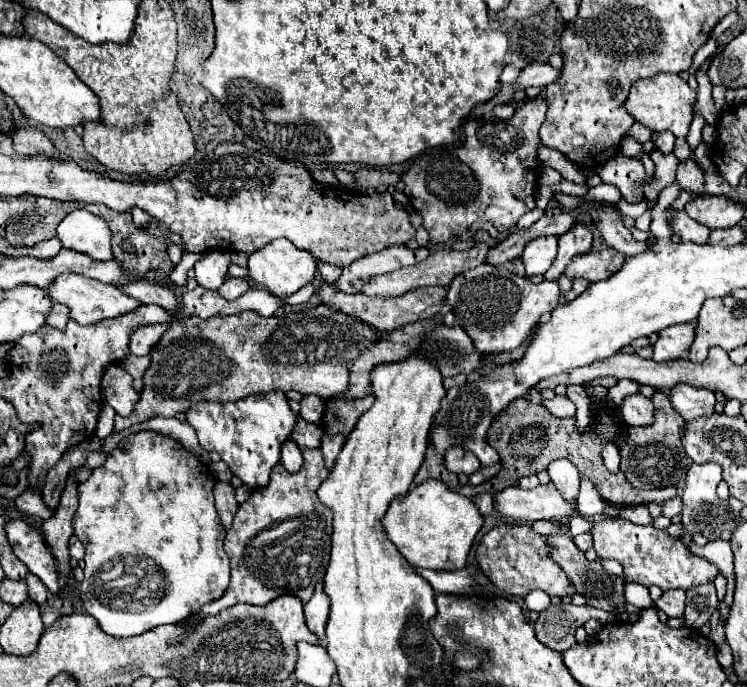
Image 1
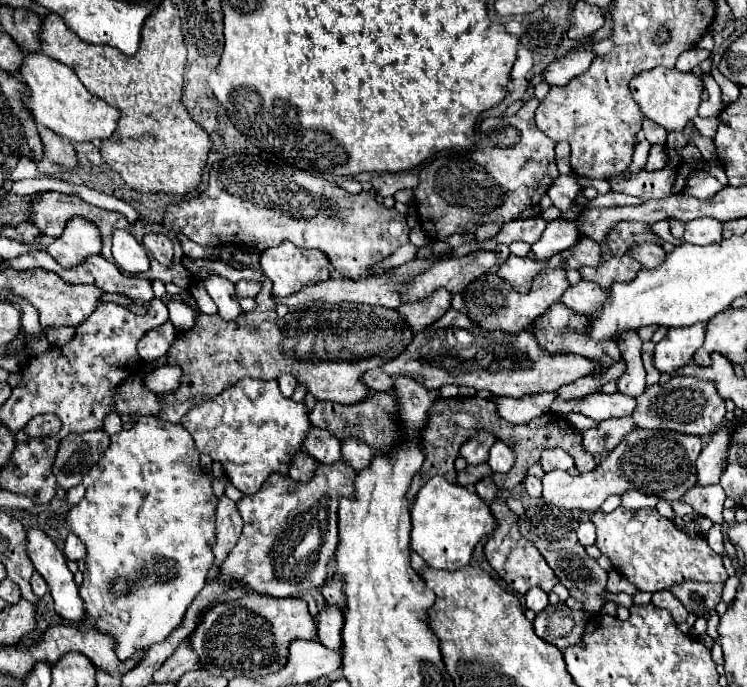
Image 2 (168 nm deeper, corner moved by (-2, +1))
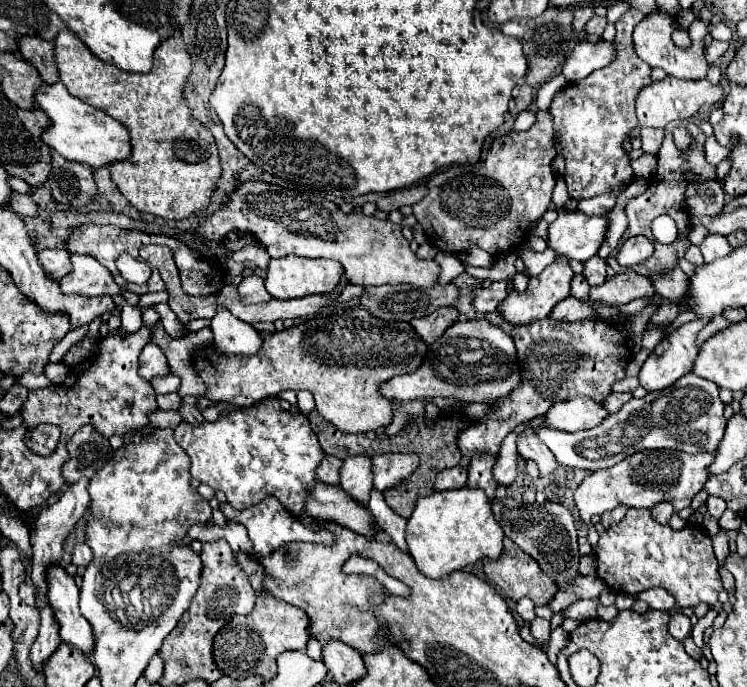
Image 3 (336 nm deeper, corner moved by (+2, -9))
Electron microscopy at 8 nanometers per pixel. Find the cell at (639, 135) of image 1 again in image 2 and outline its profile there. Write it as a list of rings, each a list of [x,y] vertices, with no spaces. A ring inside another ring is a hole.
[[[647,118],[643,120],[643,134],[651,144],[665,144],[665,138],[667,138],[667,130]]]

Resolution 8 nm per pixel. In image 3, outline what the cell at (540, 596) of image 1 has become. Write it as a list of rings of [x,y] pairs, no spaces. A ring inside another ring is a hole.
[[[521,598],[517,602],[517,614],[525,620],[525,622],[531,622],[535,618],[535,604],[531,602],[531,598]]]

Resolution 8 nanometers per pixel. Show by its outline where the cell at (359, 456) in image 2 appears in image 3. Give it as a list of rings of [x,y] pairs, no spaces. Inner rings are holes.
[[[381,454],[373,456],[373,476],[375,488],[385,492],[407,482],[413,470],[419,466],[415,454]]]

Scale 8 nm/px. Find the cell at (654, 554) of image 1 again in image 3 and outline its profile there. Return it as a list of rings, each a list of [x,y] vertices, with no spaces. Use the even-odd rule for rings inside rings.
[[[629,508],[625,518],[607,528],[599,538],[597,576],[617,594],[639,594],[661,586],[675,598],[675,608],[693,608],[701,602],[713,606],[723,590],[719,564],[711,538],[695,524],[673,530],[651,516],[651,508]]]

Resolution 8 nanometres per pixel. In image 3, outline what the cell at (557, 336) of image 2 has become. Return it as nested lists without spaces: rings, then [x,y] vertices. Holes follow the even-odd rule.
[[[543,318],[515,326],[511,330],[511,338],[517,346],[521,386],[511,390],[509,398],[487,404],[487,416],[461,432],[459,450],[465,456],[475,456],[481,452],[497,454],[503,438],[515,426],[545,414],[555,402],[575,396],[589,396],[595,402],[603,402],[609,396],[613,382],[625,378],[625,368],[631,356],[625,336],[619,328],[615,328],[615,324],[605,320],[579,320],[571,324]]]

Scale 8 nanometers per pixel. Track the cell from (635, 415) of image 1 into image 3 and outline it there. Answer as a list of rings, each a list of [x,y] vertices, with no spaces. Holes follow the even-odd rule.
[[[577,396],[565,402],[557,402],[545,414],[545,426],[563,432],[579,432],[599,426],[605,416],[607,410],[601,404],[593,402],[591,398]]]

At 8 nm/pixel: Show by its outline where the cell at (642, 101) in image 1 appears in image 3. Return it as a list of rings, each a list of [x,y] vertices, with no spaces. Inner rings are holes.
[[[667,76],[665,80],[653,82],[645,86],[637,96],[637,118],[641,126],[665,128],[671,120],[691,118],[703,104],[719,104],[723,98],[723,88],[719,84],[711,84],[707,78],[703,80],[679,80]]]

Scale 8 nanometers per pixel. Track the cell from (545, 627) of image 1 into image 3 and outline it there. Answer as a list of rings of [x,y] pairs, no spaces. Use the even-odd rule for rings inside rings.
[[[533,618],[529,628],[531,628],[531,634],[533,634],[539,642],[543,642],[543,644],[549,642],[549,634],[551,634],[549,620],[545,620],[545,618]]]

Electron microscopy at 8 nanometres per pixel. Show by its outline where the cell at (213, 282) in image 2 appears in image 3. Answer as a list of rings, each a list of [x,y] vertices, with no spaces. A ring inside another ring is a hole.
[[[227,310],[217,312],[217,316],[211,320],[211,330],[215,334],[213,348],[221,354],[251,356],[261,350],[261,334],[251,324],[241,322]]]

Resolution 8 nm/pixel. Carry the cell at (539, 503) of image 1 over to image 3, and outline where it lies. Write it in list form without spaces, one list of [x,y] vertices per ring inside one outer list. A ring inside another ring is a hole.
[[[647,450],[637,452],[613,468],[597,470],[589,474],[575,490],[575,506],[581,512],[581,520],[589,524],[591,516],[603,514],[617,508],[619,504],[631,508],[651,508],[659,502],[671,502],[675,512],[687,508],[693,496],[705,486],[709,472],[707,466],[713,462],[713,454],[683,454],[671,450]]]

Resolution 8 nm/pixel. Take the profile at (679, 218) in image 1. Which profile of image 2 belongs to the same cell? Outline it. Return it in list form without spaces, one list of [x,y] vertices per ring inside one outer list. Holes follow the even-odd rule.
[[[697,218],[685,222],[685,242],[705,246],[719,240],[721,240],[721,222],[713,218]]]

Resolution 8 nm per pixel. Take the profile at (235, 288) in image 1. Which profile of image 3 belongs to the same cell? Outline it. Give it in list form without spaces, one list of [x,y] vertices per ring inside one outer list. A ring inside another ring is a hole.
[[[247,276],[243,278],[243,282],[237,286],[239,294],[241,294],[241,302],[243,304],[257,304],[257,302],[269,302],[273,296],[265,290],[263,278],[259,276]]]

